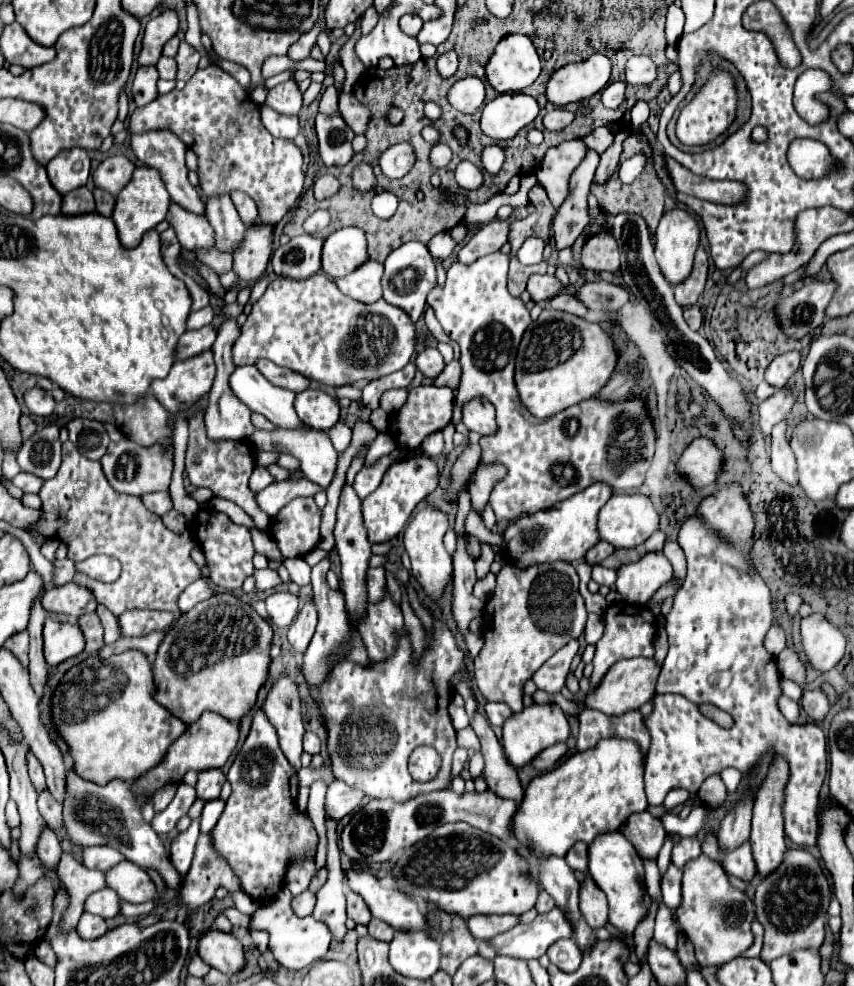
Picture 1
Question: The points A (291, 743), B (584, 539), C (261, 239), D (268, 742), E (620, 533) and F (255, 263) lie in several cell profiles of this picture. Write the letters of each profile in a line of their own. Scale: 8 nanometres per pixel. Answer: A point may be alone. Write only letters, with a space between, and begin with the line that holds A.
A
B
C F
D
E

